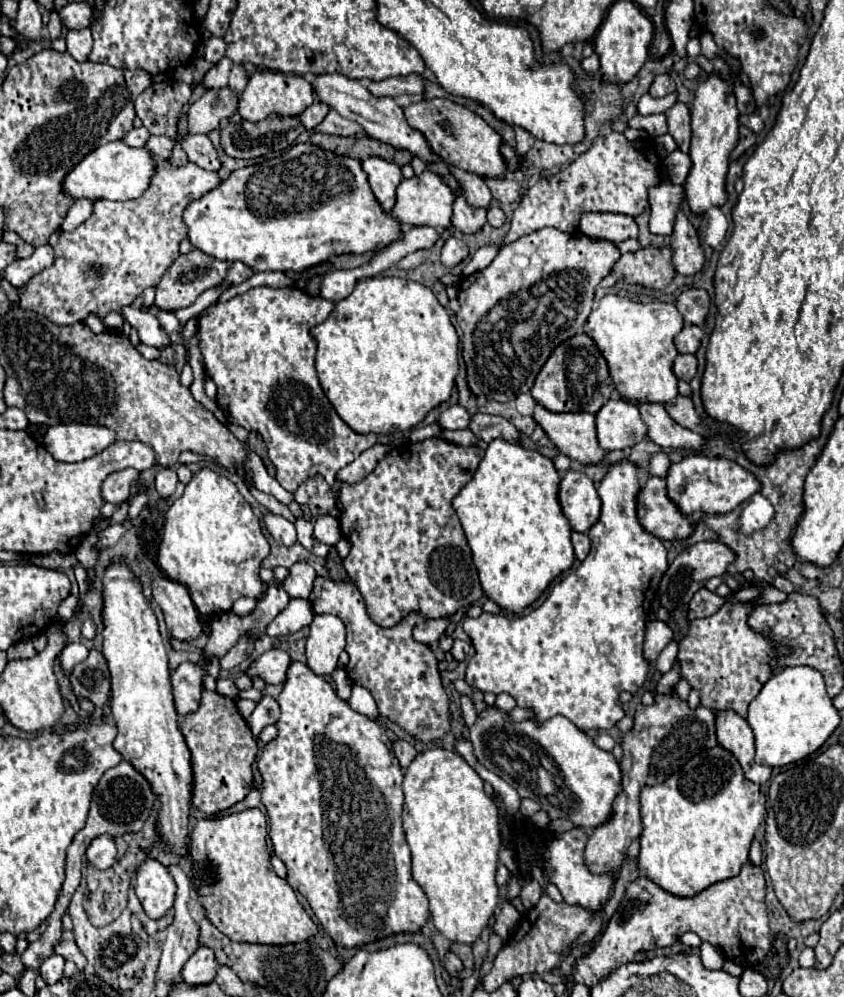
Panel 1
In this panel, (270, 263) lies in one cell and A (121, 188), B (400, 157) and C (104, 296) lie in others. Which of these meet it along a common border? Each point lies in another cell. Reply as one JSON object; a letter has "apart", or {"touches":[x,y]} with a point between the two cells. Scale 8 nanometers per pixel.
{"A":"apart","B":{"touches":[334,151]},"C":{"touches":[192,202]}}

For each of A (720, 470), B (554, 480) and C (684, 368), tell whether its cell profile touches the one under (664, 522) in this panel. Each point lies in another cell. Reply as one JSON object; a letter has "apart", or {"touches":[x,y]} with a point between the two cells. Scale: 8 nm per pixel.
{"A":{"touches":[673,503]},"B":"apart","C":"apart"}

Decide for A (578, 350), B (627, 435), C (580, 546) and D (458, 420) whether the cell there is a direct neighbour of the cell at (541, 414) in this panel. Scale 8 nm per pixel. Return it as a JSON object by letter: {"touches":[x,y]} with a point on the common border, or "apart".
{"A":{"touches":[564,411]},"B":{"touches":[596,436]},"C":"apart","D":"apart"}

